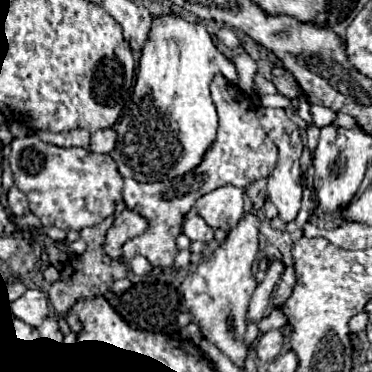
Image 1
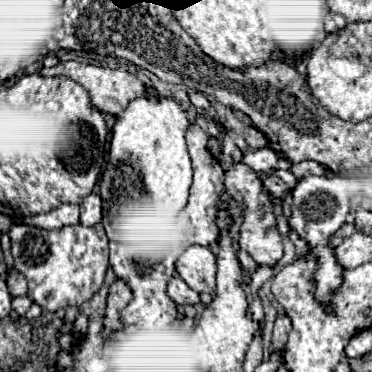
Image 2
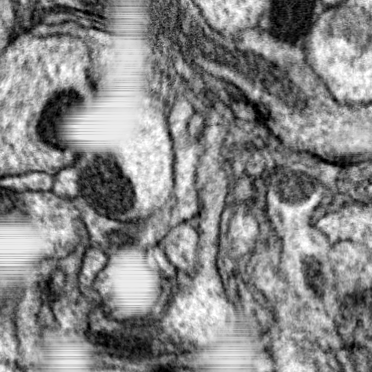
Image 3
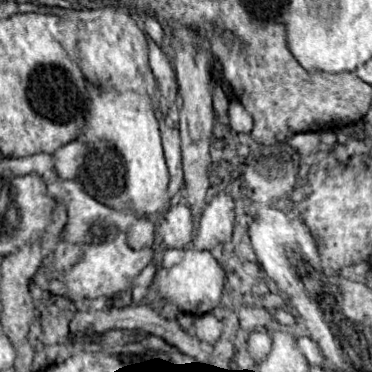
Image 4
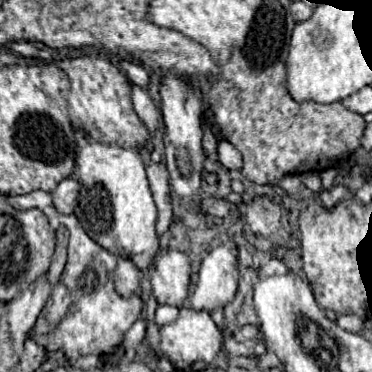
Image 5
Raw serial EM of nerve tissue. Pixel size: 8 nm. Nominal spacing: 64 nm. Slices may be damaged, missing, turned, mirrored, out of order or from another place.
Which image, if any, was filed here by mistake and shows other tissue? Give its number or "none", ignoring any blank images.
none

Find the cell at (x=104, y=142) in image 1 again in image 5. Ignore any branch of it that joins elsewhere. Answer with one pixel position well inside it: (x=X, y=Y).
(x=65, y=199)

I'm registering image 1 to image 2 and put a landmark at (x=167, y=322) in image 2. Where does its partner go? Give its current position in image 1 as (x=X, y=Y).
(x=172, y=257)

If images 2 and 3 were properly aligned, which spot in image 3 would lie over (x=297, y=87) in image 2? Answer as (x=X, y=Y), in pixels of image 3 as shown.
(x=292, y=63)

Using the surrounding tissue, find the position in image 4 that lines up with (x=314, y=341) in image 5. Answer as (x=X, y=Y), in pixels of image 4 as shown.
(x=317, y=286)

